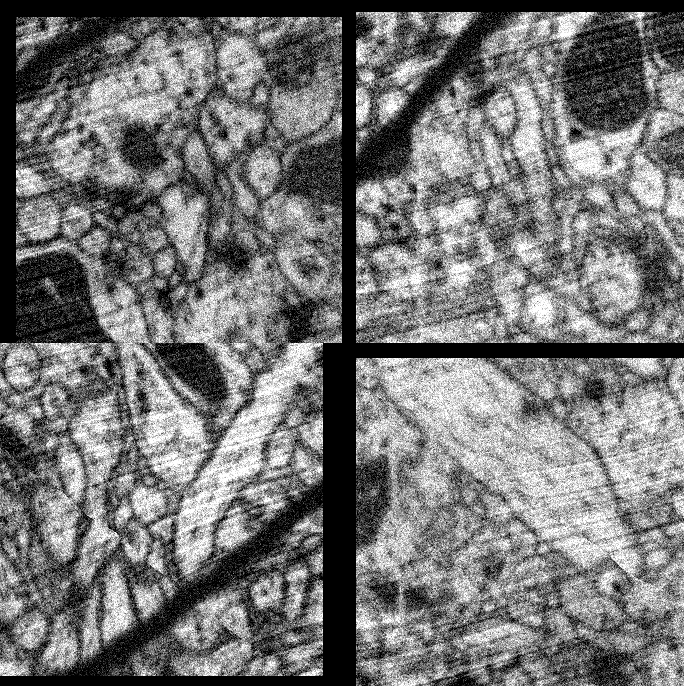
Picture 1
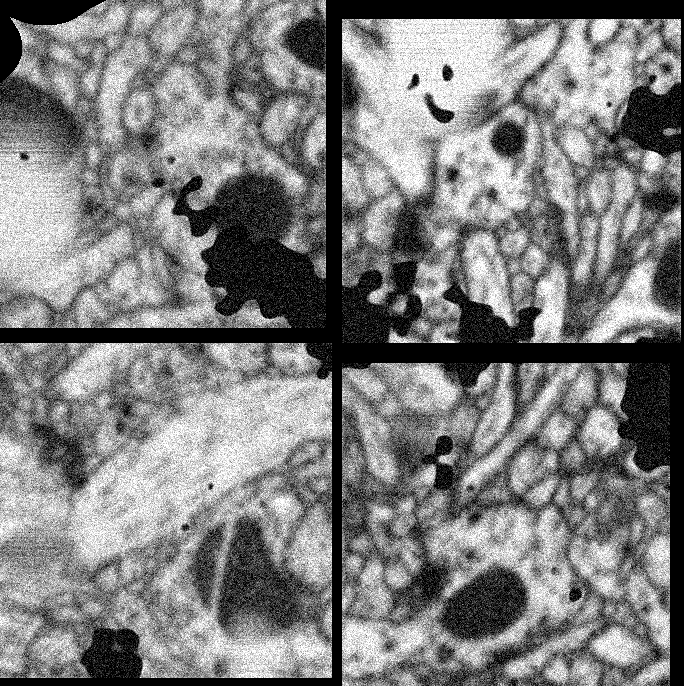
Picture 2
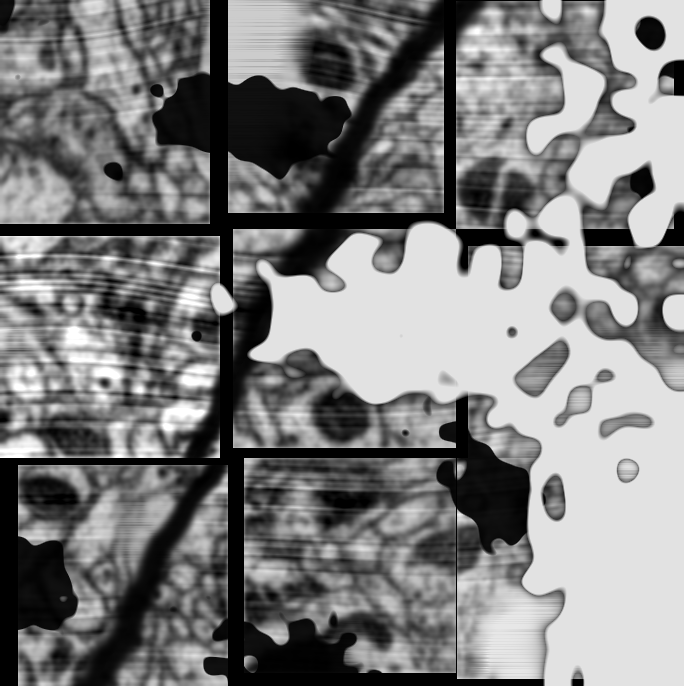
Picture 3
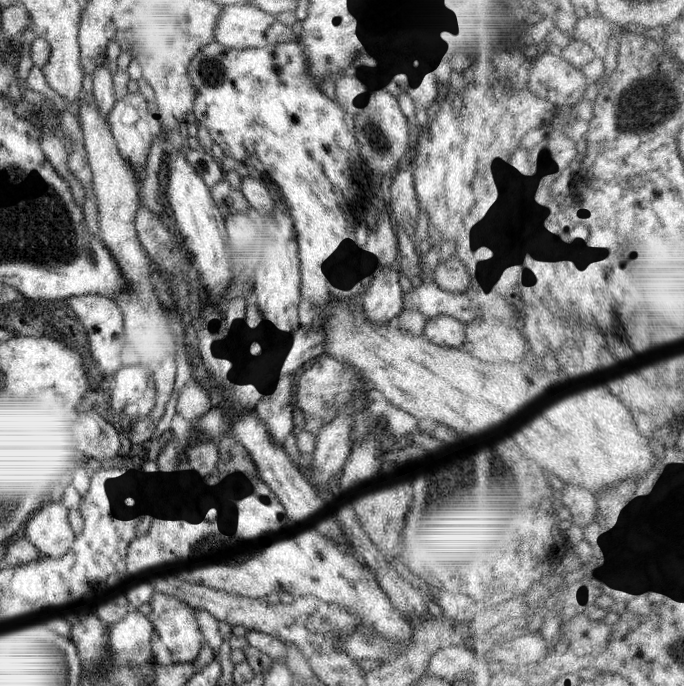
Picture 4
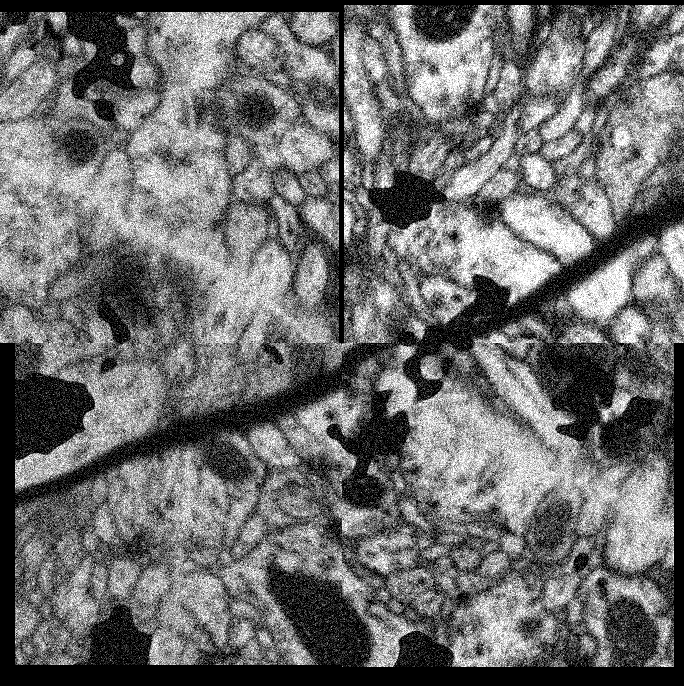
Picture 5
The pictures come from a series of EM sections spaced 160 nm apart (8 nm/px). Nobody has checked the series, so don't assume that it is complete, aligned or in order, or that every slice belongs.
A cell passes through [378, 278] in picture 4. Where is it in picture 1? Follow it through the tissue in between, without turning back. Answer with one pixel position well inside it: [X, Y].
[265, 591]

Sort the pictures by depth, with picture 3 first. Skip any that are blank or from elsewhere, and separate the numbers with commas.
3, 5, 1, 2, 4

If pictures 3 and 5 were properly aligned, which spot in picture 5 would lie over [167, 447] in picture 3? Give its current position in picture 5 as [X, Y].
[490, 356]

